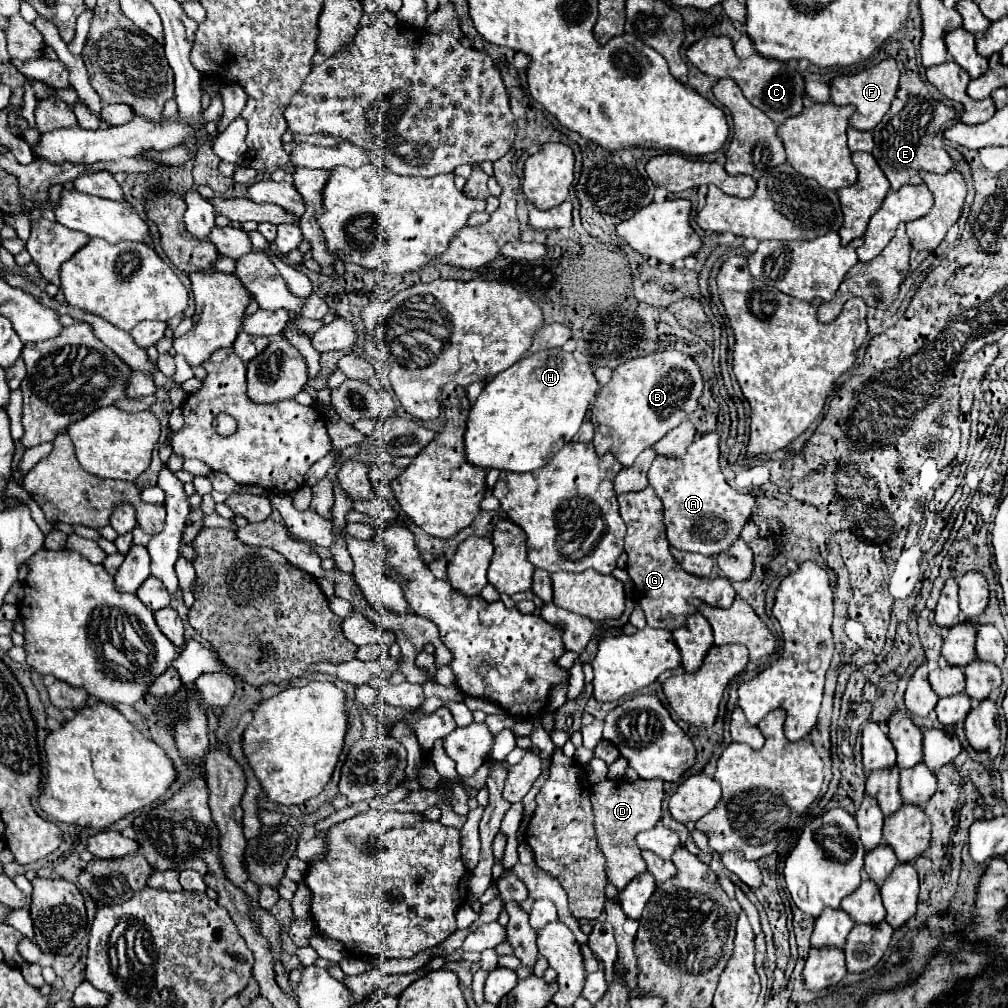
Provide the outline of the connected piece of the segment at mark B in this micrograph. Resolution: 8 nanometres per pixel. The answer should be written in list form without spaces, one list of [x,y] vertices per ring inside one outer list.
[[[664,350],[624,362],[614,370],[612,380],[600,388],[592,406],[596,454],[612,452],[622,466],[632,466],[640,452],[654,446],[698,408],[702,388],[700,366],[684,352]]]

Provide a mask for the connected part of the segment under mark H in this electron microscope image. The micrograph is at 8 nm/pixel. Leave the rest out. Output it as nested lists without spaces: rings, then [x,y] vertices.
[[[550,348],[524,356],[508,370],[496,374],[486,384],[478,400],[472,404],[464,434],[468,462],[482,468],[498,468],[512,472],[530,472],[544,466],[548,462],[548,456],[558,452],[580,430],[582,420],[598,392],[598,386],[600,384],[594,376],[592,364],[578,362],[572,352],[566,352],[562,348]]]

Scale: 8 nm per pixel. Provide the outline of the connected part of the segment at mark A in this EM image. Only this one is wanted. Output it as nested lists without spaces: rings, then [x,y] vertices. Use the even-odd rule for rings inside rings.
[[[718,432],[704,434],[702,438],[690,444],[684,458],[658,456],[648,470],[648,482],[664,504],[664,524],[668,542],[678,550],[698,552],[704,556],[718,556],[740,538],[742,528],[752,518],[756,496],[740,494],[728,486],[718,466],[718,442]]]

